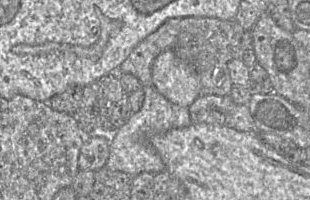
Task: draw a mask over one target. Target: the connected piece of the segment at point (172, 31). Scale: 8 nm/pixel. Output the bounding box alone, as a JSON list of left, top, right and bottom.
[119,17,244,96]

